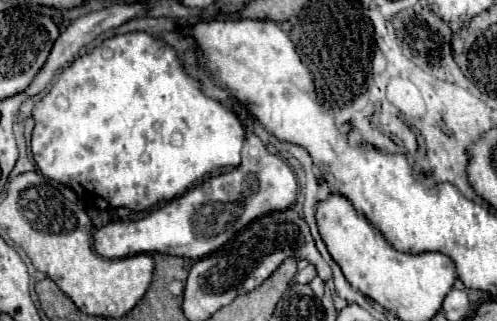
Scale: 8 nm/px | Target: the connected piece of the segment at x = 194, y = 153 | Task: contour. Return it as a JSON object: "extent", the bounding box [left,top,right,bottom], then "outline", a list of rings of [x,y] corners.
{"extent":[31,32,245,212],"outline":[[[131,32],[131,34],[111,36],[103,42],[103,48],[95,48],[93,52],[77,58],[71,66],[67,66],[57,76],[57,82],[53,84],[49,94],[41,102],[35,104],[33,120],[35,120],[35,130],[33,130],[33,138],[31,138],[31,150],[33,150],[33,156],[35,156],[35,162],[37,162],[39,170],[47,178],[53,178],[53,180],[57,180],[65,186],[71,186],[77,192],[79,198],[85,198],[87,204],[97,206],[101,210],[129,208],[133,212],[143,212],[143,210],[149,210],[151,206],[155,206],[157,202],[161,202],[161,200],[173,200],[173,198],[181,196],[183,192],[187,192],[203,176],[207,176],[207,174],[211,174],[219,168],[225,168],[225,166],[235,168],[241,162],[241,146],[243,146],[243,140],[245,140],[245,128],[239,122],[239,118],[231,110],[221,106],[219,102],[201,94],[197,82],[191,80],[183,72],[181,60],[177,58],[175,50],[171,46],[163,44],[161,40],[145,34],[145,32]]]}

